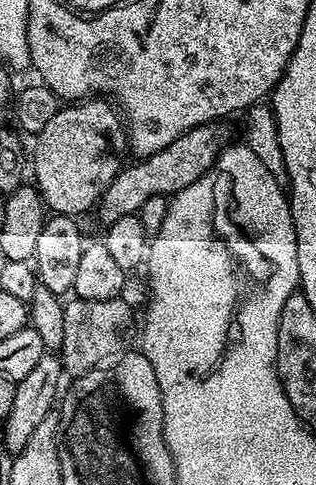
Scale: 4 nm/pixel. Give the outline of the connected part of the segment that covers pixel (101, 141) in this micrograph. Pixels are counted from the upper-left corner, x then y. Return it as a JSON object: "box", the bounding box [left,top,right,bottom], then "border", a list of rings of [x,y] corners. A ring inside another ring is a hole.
{"box":[31,96,127,216],"border":[[[97,96],[80,104],[69,104],[59,108],[51,121],[35,136],[37,142],[31,150],[31,178],[35,183],[46,207],[53,214],[82,216],[89,209],[96,207],[101,200],[101,193],[111,184],[118,170],[122,169],[121,153],[127,150],[127,130],[123,125],[122,115],[112,101]]]}

